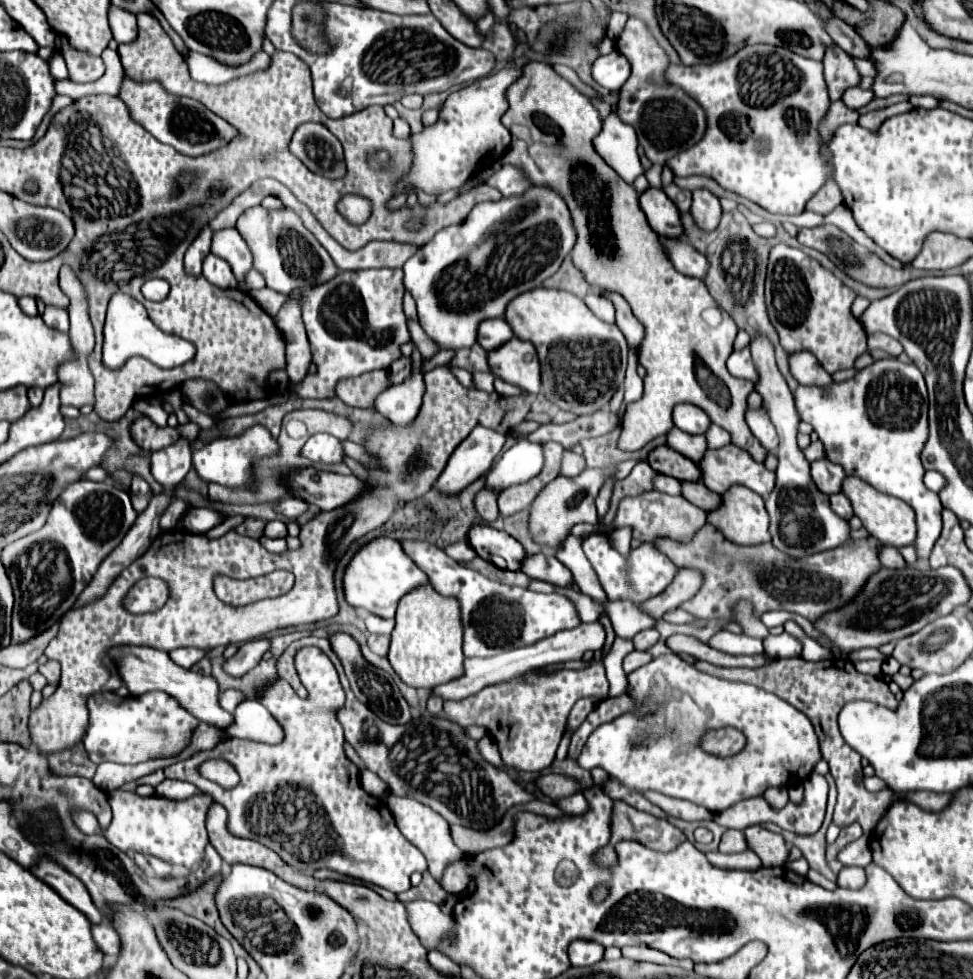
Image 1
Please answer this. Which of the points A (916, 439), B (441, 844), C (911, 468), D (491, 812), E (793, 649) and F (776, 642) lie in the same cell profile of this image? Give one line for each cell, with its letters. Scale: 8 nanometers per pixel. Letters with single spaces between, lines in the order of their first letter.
A C
B
D
E F

